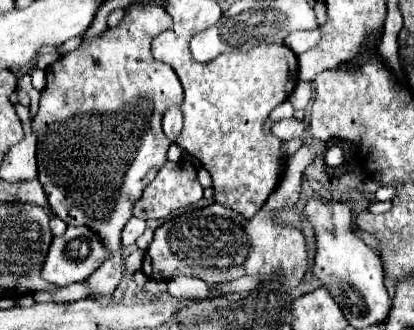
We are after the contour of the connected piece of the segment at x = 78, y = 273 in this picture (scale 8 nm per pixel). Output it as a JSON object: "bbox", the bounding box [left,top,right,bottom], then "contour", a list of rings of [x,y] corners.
{"bbox":[41,226,109,286],"contour":[[[67,226],[63,236],[53,238],[41,276],[43,276],[43,280],[47,280],[51,284],[57,284],[57,286],[67,286],[67,284],[73,284],[73,282],[85,282],[85,278],[107,256],[109,256],[107,246],[103,244],[103,240],[89,226]]]}

